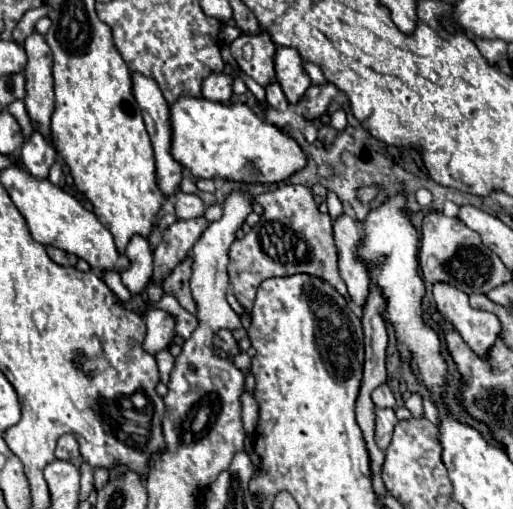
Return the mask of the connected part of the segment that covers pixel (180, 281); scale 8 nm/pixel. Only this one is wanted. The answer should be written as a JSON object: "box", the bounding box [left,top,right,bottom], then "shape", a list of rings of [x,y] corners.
{"box":[162,255,196,313],"shape":[[[188,255],[172,273],[170,277],[164,281],[162,289],[166,295],[176,297],[176,301],[188,311],[188,313],[196,313],[196,303],[192,301],[192,291],[188,289],[188,281],[192,277],[192,255]]]}

